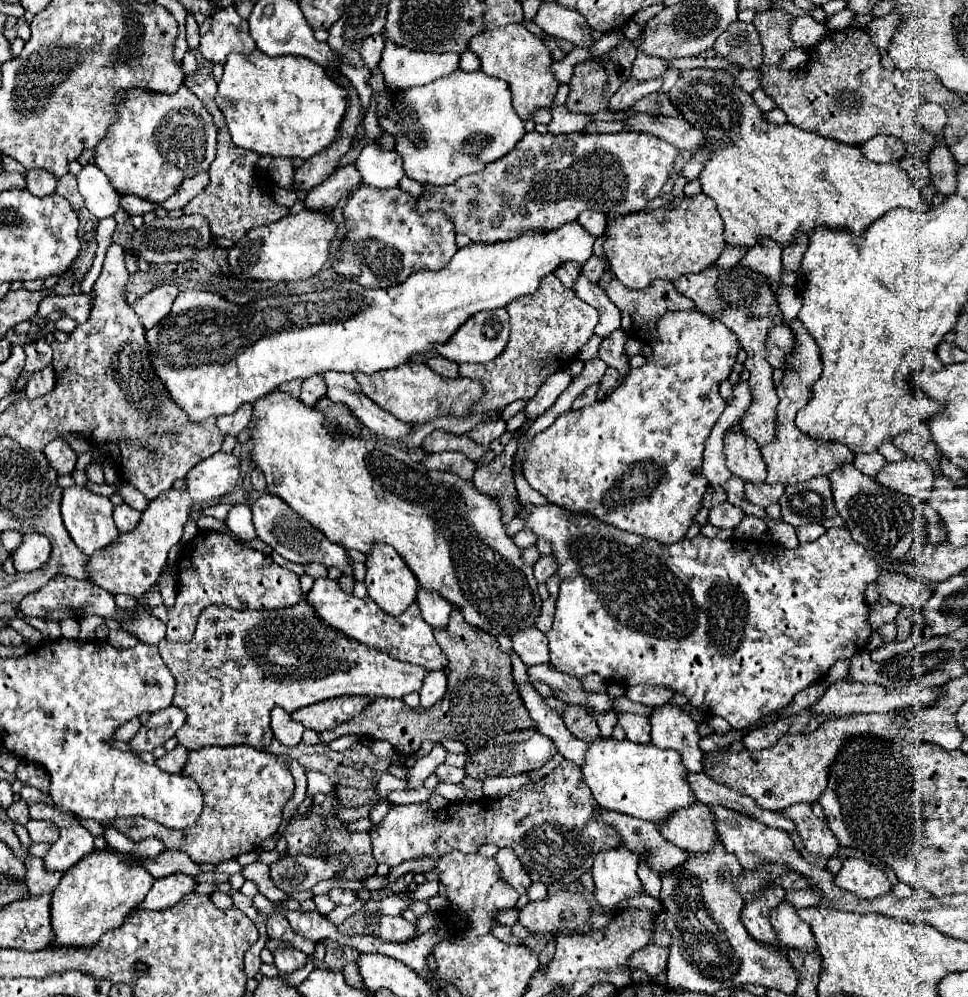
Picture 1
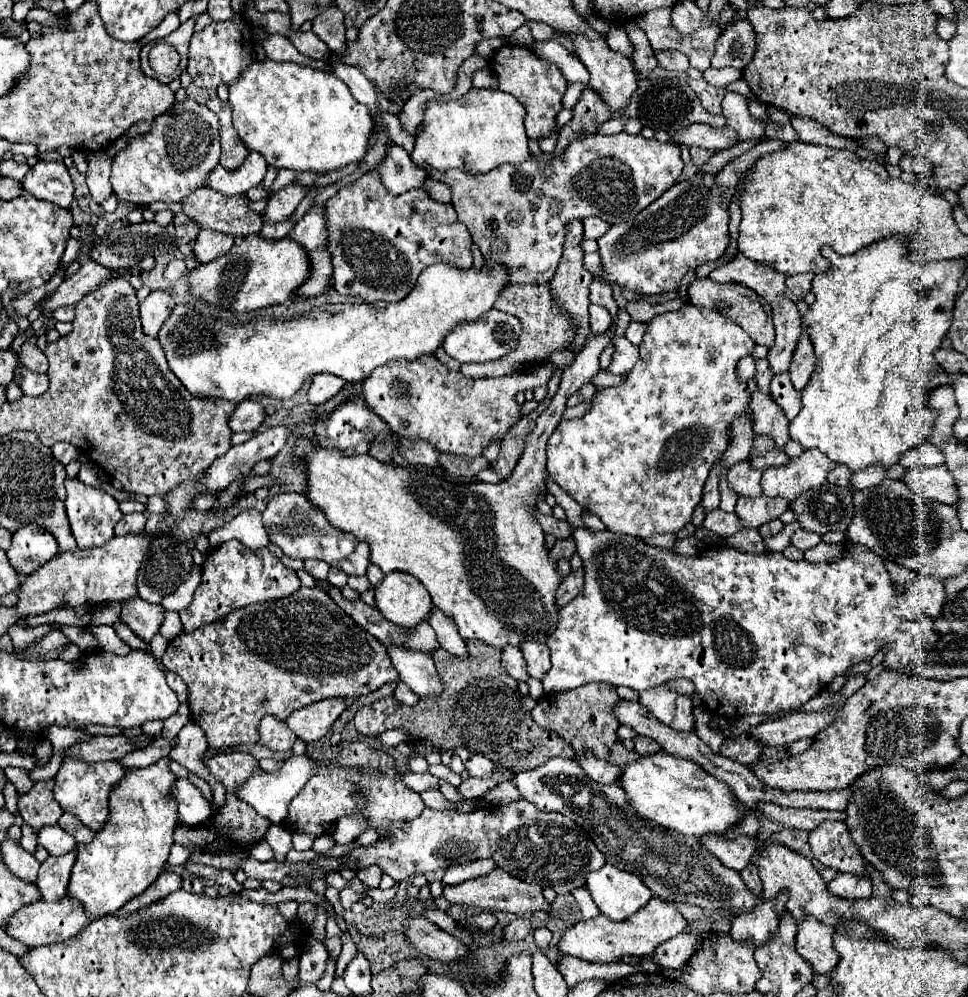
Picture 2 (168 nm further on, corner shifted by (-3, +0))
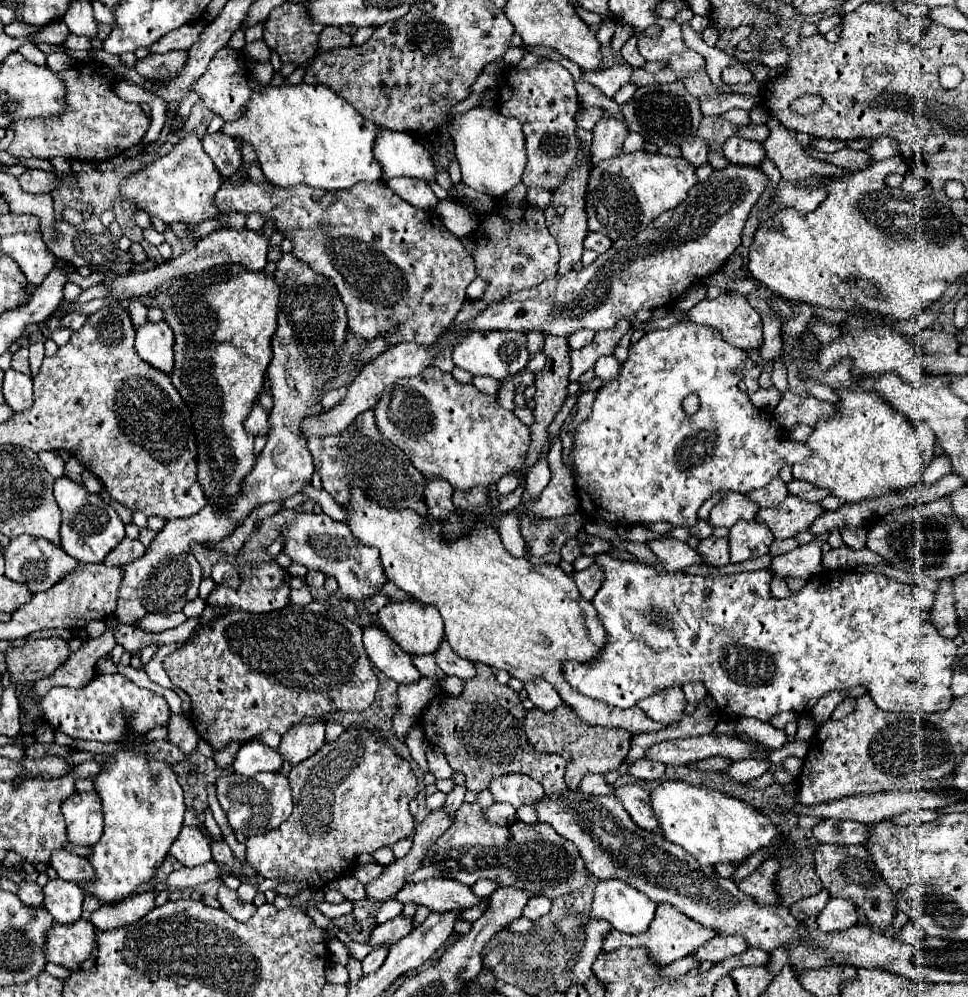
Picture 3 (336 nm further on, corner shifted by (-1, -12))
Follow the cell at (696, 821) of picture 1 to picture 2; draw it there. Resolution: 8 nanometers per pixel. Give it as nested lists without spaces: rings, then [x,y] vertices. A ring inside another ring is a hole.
[[[706,836],[700,842],[708,850],[712,850],[712,854],[716,854],[716,858],[720,858],[724,866],[736,872],[742,872],[752,862],[760,846],[758,838],[748,838],[748,836],[740,836],[736,840],[726,840],[724,836],[718,836],[718,838]]]

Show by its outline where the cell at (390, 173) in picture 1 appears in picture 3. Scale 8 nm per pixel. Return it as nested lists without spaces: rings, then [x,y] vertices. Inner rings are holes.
[[[392,178],[388,180],[388,186],[394,194],[410,202],[412,206],[418,206],[422,210],[434,210],[440,202],[436,194],[430,190],[430,186],[420,178]]]

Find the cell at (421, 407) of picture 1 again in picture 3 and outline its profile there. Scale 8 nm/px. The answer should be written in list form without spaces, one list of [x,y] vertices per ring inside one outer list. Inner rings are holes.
[[[436,366],[388,386],[374,406],[374,418],[382,436],[396,444],[424,476],[442,476],[460,490],[488,486],[504,474],[516,474],[530,444],[526,424],[502,408],[498,396],[454,382],[452,374]]]

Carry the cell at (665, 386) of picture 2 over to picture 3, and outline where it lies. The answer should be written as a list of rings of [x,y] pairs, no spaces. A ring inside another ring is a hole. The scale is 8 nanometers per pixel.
[[[682,320],[678,322],[676,326],[672,328],[666,328],[666,330],[652,330],[652,332],[646,332],[640,342],[632,344],[630,346],[630,356],[628,360],[624,362],[622,366],[622,372],[616,380],[608,382],[606,386],[602,386],[598,392],[596,392],[596,400],[594,400],[594,406],[592,406],[592,412],[588,416],[588,420],[580,422],[576,432],[574,432],[574,450],[572,454],[568,456],[572,462],[572,472],[574,472],[574,480],[576,480],[576,488],[578,488],[578,496],[582,500],[582,510],[586,514],[592,516],[592,506],[596,506],[596,514],[594,518],[604,518],[606,522],[610,524],[650,524],[650,522],[668,522],[672,524],[674,528],[678,526],[684,526],[684,528],[692,528],[694,522],[696,522],[696,514],[702,506],[704,500],[708,500],[714,492],[726,492],[726,490],[736,490],[736,492],[742,492],[742,494],[748,494],[750,490],[756,490],[756,488],[762,488],[766,486],[774,476],[778,476],[778,470],[786,464],[796,464],[796,462],[804,462],[806,456],[808,456],[808,450],[800,444],[800,442],[794,442],[790,438],[784,438],[782,430],[778,428],[778,422],[766,412],[766,410],[758,410],[754,408],[754,404],[750,402],[748,394],[742,392],[738,388],[738,382],[742,380],[742,376],[736,372],[744,366],[744,362],[748,360],[748,354],[742,350],[742,348],[736,348],[732,344],[728,344],[716,328],[712,326],[704,326],[704,324],[696,324],[696,322],[690,322],[690,320]],[[688,394],[698,394],[700,398],[700,410],[692,416],[688,416],[684,410],[682,410],[682,400],[688,396]]]

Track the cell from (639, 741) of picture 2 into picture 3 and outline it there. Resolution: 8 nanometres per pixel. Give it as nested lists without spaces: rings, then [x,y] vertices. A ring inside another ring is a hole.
[[[638,758],[636,762],[630,764],[628,772],[636,778],[642,778],[642,780],[658,780],[666,770],[666,764],[662,762],[656,762],[656,760],[650,760],[650,758]]]

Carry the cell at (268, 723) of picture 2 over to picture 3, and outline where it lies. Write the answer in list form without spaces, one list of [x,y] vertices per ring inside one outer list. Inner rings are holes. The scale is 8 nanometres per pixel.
[[[250,740],[240,746],[232,764],[234,772],[242,776],[254,776],[258,772],[276,772],[282,766],[282,754],[260,740]]]

